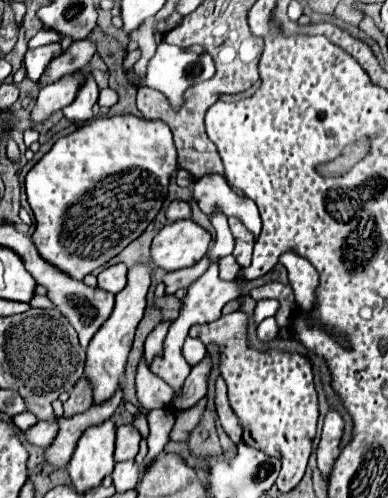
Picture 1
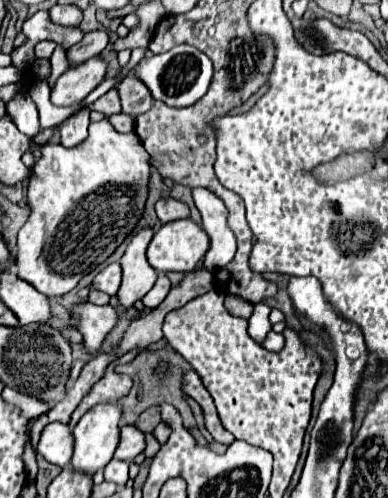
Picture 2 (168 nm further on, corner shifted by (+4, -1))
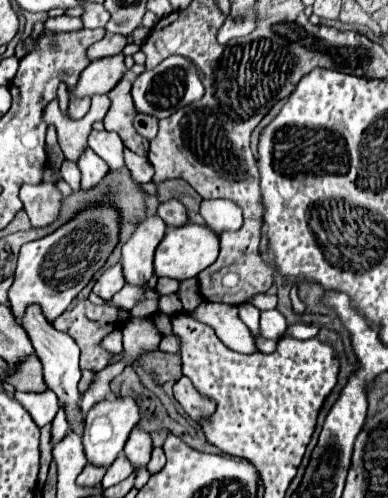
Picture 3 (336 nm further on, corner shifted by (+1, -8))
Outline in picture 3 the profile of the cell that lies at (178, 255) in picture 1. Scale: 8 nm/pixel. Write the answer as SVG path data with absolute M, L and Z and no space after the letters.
M187 222L179 228L171 228L165 234L165 238L161 240L161 244L157 246L155 274L183 282L187 278L195 278L199 272L209 268L217 260L217 256L219 256L219 236L215 232L211 232L209 226L199 226L199 224Z

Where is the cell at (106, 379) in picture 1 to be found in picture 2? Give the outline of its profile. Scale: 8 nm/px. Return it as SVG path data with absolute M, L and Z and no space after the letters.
M144 229L130 241L124 257L120 259L122 265L122 285L116 293L118 307L122 311L128 311L138 299L142 299L154 285L158 273L150 267L146 259L146 247L152 239L154 231Z

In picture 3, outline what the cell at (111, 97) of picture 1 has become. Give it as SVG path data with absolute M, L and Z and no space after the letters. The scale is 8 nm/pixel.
M123 78L111 92L111 108L105 116L105 130L107 132L117 132L119 138L123 140L125 148L129 148L131 152L139 154L139 156L147 156L149 152L149 140L145 140L143 136L139 136L133 128L133 120L137 116L135 108L133 108L133 100L131 100L131 80Z

